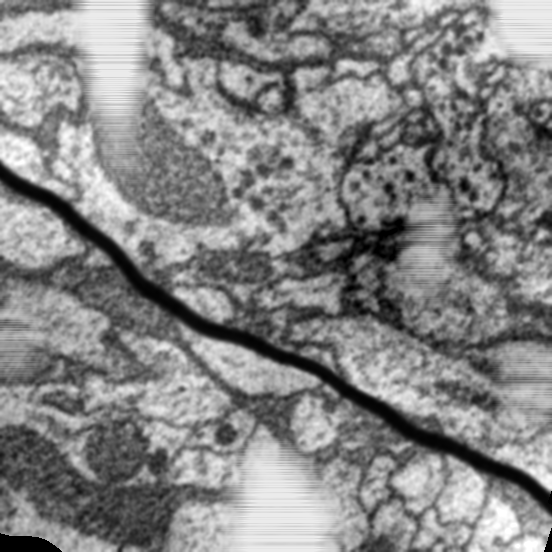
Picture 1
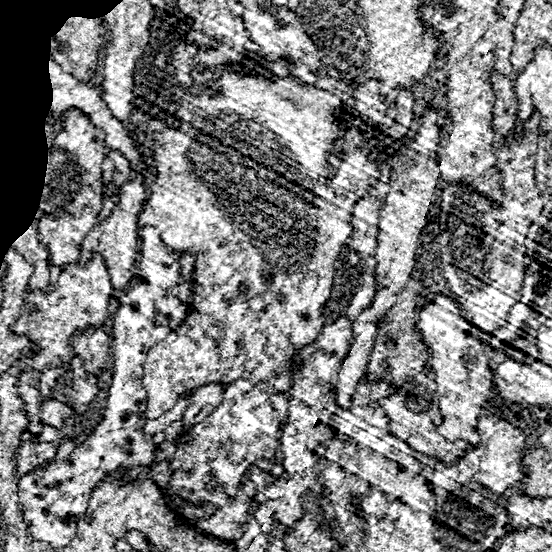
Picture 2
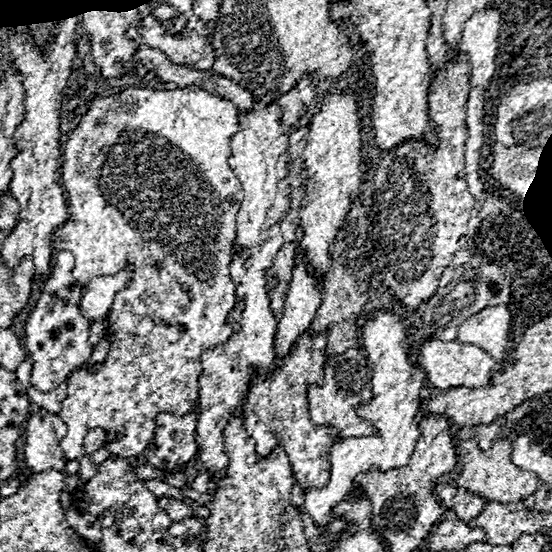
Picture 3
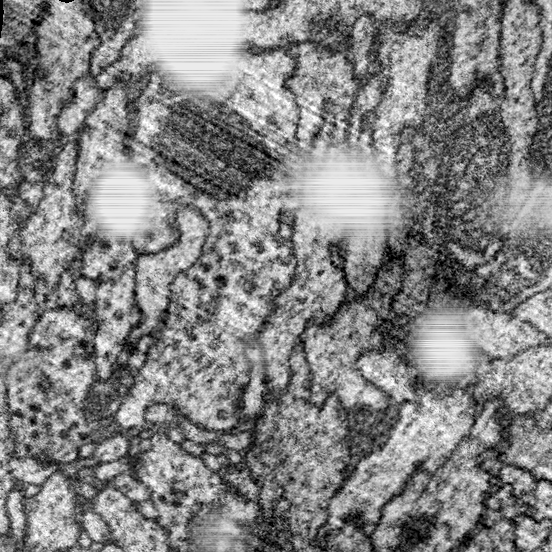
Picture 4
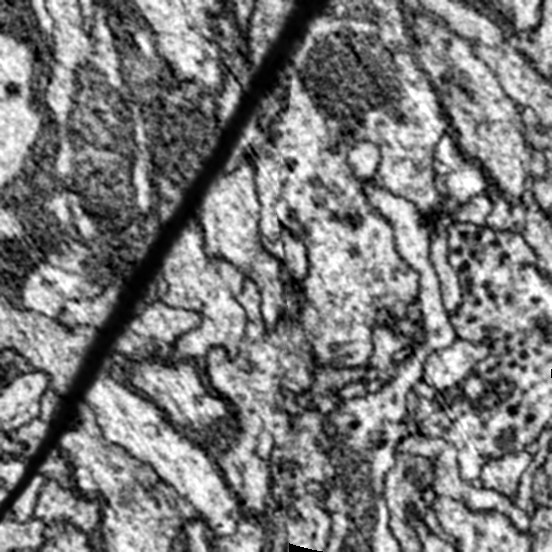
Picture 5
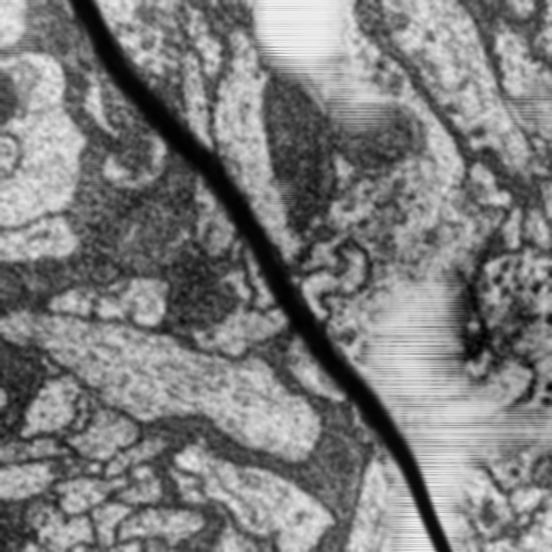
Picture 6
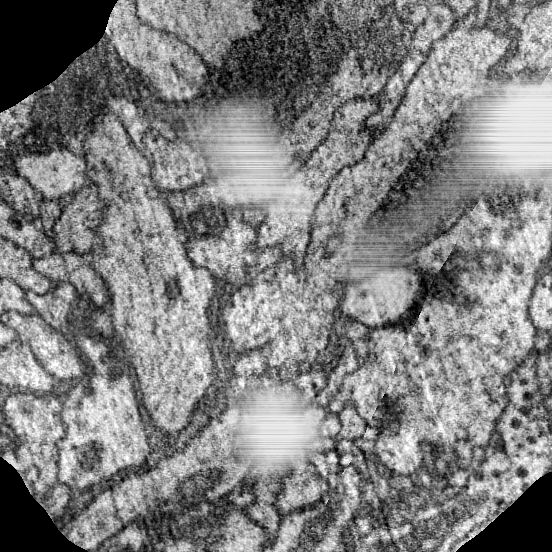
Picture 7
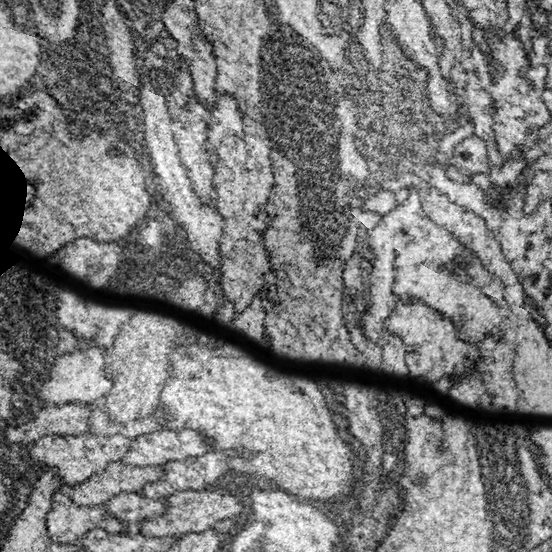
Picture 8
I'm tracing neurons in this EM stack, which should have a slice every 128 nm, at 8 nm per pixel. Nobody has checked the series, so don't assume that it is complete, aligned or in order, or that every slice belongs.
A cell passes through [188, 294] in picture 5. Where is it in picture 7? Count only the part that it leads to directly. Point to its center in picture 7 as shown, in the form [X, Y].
[288, 216]

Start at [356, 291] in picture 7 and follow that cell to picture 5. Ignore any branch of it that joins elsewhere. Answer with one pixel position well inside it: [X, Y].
[296, 252]

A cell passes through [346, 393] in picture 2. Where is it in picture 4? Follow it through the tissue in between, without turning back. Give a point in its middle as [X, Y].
[364, 249]

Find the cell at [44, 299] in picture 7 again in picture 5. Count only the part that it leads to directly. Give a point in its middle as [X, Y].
[55, 466]

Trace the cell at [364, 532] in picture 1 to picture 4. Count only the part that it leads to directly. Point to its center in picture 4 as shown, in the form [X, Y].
[540, 452]

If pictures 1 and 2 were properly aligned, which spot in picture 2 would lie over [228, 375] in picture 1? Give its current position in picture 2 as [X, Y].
[470, 339]

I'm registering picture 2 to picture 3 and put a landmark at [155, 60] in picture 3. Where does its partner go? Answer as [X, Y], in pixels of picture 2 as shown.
[240, 35]

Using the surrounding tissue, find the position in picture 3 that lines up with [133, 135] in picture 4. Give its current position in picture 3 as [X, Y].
[66, 168]

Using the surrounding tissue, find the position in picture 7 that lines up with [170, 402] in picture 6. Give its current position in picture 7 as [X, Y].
[118, 252]

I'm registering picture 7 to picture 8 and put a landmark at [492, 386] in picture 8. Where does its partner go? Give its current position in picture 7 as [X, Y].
[413, 433]

